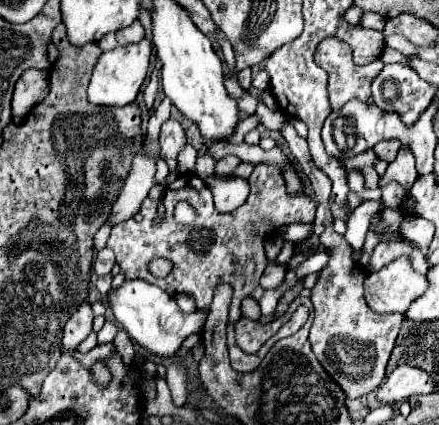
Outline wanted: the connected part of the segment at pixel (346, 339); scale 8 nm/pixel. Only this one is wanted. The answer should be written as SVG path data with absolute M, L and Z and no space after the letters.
M284 122L280 134L286 140L296 162L302 166L304 174L312 182L316 202L318 202L314 224L324 226L324 232L320 234L320 244L330 254L330 262L318 274L316 286L312 288L312 296L310 296L310 300L314 304L314 312L316 312L312 328L310 328L310 346L312 346L318 362L324 366L324 370L330 374L330 378L334 378L334 382L338 382L338 386L342 388L346 398L348 400L360 398L360 396L376 390L382 384L386 364L388 364L388 358L394 348L394 342L396 342L396 336L398 336L404 316L402 314L376 314L366 306L364 296L362 296L366 272L360 264L354 264L354 260L350 258L350 244L340 242L338 238L342 238L342 236L338 236L332 230L332 220L334 220L332 212L330 212L332 182L322 170L318 170L314 166L306 140L298 136L298 132L294 130L292 124Z

